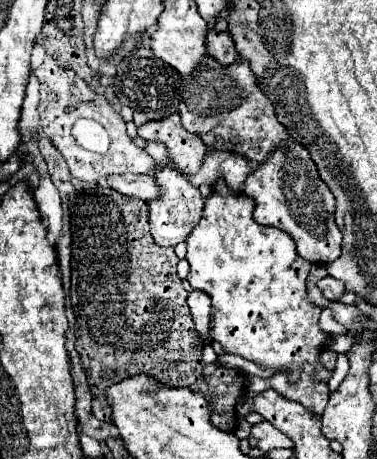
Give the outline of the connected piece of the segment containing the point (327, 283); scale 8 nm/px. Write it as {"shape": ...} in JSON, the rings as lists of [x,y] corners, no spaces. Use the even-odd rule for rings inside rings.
{"shape":[[[323,277],[323,279],[319,279],[317,281],[317,287],[321,289],[321,293],[323,293],[323,297],[327,297],[329,301],[337,301],[343,293],[345,293],[345,287],[343,287],[343,283],[339,283],[337,279],[333,279],[333,277]]]}

